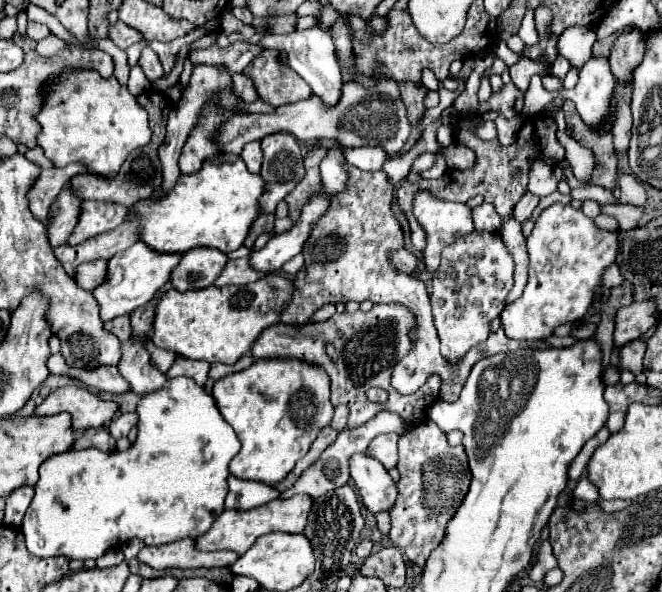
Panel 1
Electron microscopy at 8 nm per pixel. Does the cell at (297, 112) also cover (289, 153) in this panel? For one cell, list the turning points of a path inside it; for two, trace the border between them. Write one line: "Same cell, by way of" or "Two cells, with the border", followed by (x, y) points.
Two cells, with the border (260, 141), (264, 139), (264, 137), (267, 137), (268, 135), (286, 132), (294, 135), (294, 137), (296, 137), (296, 139), (301, 144)

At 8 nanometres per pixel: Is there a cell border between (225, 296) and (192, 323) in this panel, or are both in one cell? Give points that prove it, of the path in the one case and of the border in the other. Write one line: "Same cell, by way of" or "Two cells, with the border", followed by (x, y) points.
Same cell, by way of (212, 308), (194, 325)

